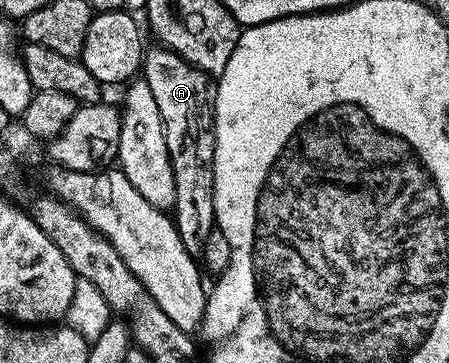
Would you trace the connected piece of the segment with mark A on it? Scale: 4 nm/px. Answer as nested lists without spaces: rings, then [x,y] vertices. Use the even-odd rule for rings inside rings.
[[[162,46],[148,47],[141,69],[142,83],[153,94],[163,119],[165,146],[173,166],[173,219],[185,250],[202,257],[203,247],[216,231],[215,223],[215,90],[212,77]]]

